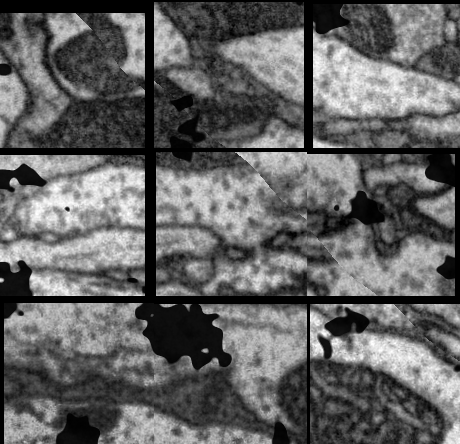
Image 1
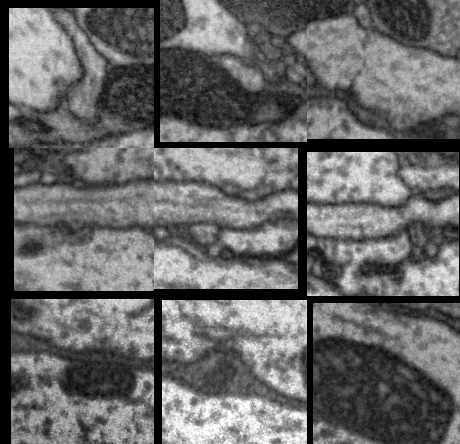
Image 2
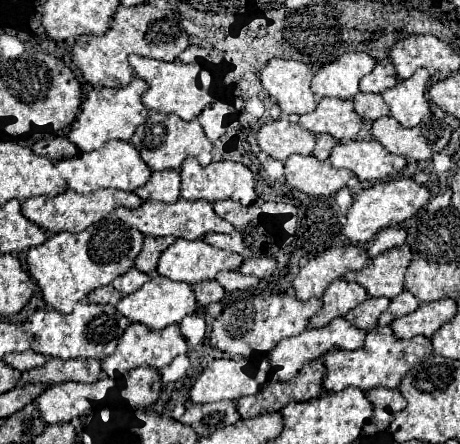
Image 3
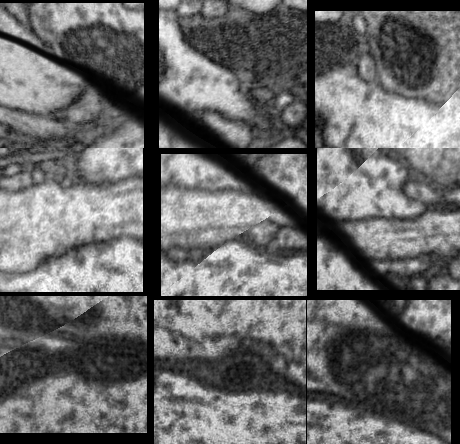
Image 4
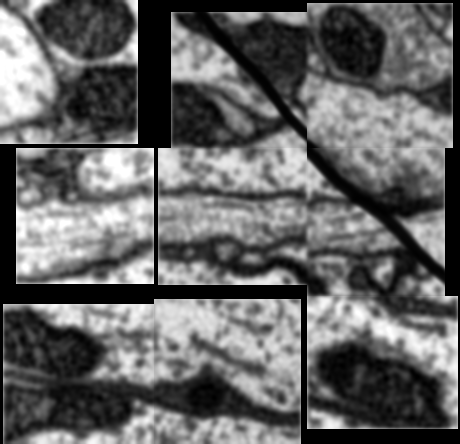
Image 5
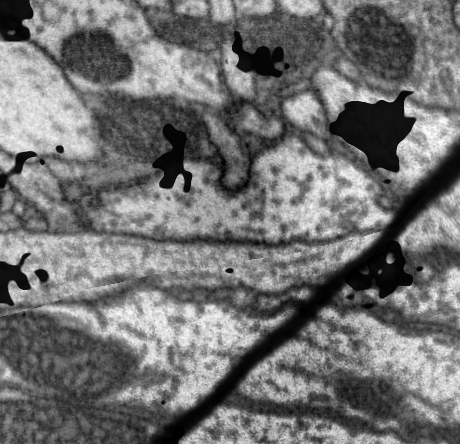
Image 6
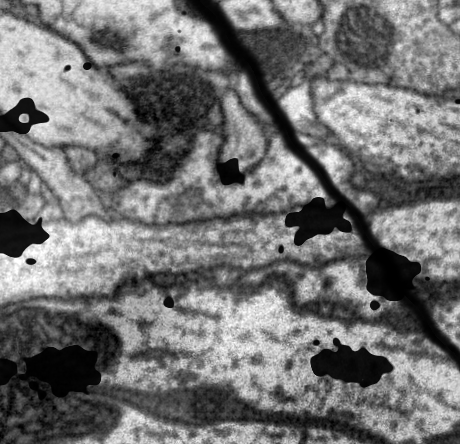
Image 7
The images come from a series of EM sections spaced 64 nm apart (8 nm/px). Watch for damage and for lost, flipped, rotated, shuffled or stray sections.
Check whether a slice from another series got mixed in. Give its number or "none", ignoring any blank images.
3

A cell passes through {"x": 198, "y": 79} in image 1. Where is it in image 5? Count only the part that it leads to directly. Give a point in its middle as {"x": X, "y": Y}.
{"x": 242, "y": 123}

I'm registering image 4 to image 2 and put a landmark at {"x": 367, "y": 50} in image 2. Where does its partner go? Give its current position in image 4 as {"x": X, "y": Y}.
{"x": 368, "y": 103}

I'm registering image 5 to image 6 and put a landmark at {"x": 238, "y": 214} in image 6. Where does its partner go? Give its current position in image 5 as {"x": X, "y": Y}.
{"x": 228, "y": 168}

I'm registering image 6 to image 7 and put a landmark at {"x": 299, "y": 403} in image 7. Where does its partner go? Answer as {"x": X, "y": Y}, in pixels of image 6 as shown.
{"x": 292, "y": 393}

